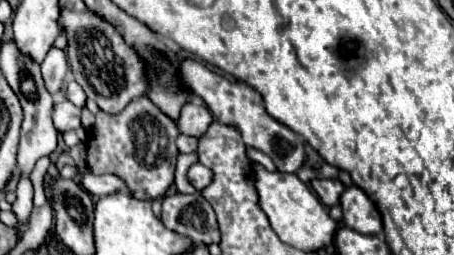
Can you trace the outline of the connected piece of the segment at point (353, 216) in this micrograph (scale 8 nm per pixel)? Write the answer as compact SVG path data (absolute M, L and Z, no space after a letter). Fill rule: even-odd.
M351 185L341 195L341 209L343 209L343 221L351 229L363 235L379 235L383 231L381 213L377 211L375 203L367 197L363 189L357 185Z

